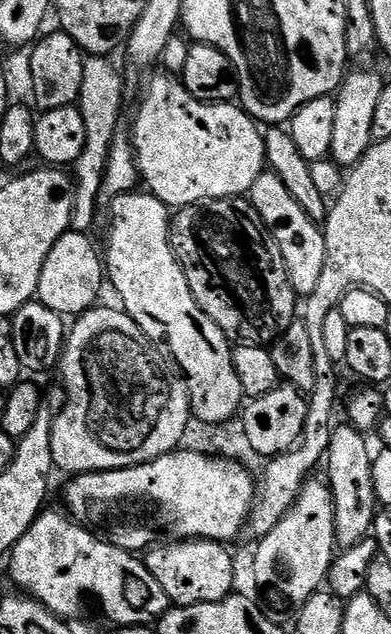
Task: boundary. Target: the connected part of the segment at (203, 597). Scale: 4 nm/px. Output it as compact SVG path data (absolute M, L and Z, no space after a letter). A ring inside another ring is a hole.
M173 541L147 550L143 562L172 605L218 603L233 596L236 585L236 565L224 549L218 541Z

